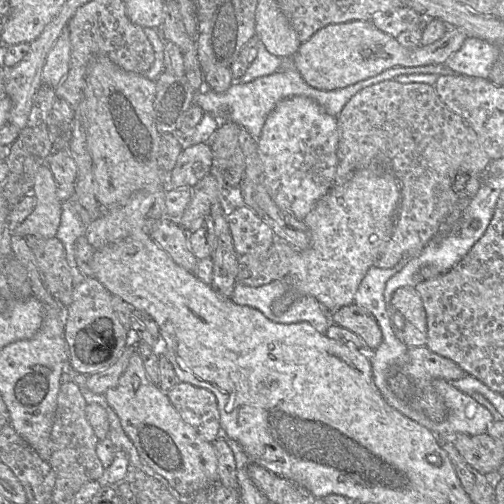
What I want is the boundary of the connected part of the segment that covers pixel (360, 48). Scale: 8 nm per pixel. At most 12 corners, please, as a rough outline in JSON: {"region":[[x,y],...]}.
{"region":[[372,21],[330,24],[293,61],[331,91],[393,67],[445,64],[467,38],[450,27],[409,49]]}

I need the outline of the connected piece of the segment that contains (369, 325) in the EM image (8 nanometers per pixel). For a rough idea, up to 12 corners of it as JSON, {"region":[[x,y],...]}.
{"region":[[352,304],[330,313],[333,324],[357,334],[369,349],[382,342],[375,317]]}

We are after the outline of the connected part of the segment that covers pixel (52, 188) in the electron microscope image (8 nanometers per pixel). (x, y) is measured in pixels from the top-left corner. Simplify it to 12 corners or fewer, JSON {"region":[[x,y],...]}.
{"region":[[46,163],[31,192],[34,209],[11,235],[55,237],[62,202]]}

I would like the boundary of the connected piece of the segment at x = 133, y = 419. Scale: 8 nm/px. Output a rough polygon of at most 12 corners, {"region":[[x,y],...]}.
{"region":[[136,350],[104,396],[140,458],[185,499],[219,481]]}

